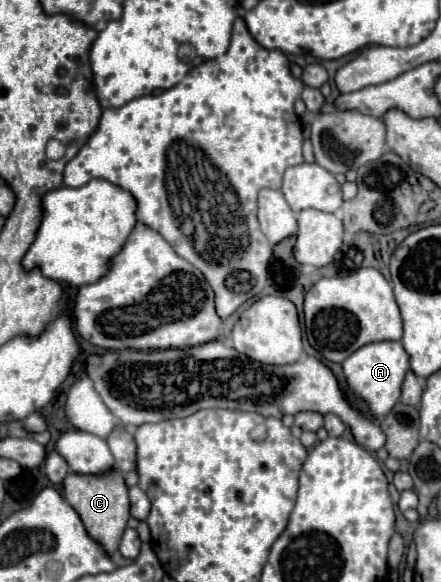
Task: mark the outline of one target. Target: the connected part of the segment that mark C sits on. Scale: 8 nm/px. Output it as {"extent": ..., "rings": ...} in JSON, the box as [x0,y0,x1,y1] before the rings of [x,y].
{"extent":[63,471,129,555],"rings":[[[109,471],[105,475],[79,475],[69,473],[63,481],[63,495],[65,501],[79,513],[87,533],[107,551],[107,555],[113,555],[119,549],[121,535],[127,527],[129,519],[129,497],[127,497],[127,485],[121,477],[121,473]]]}

